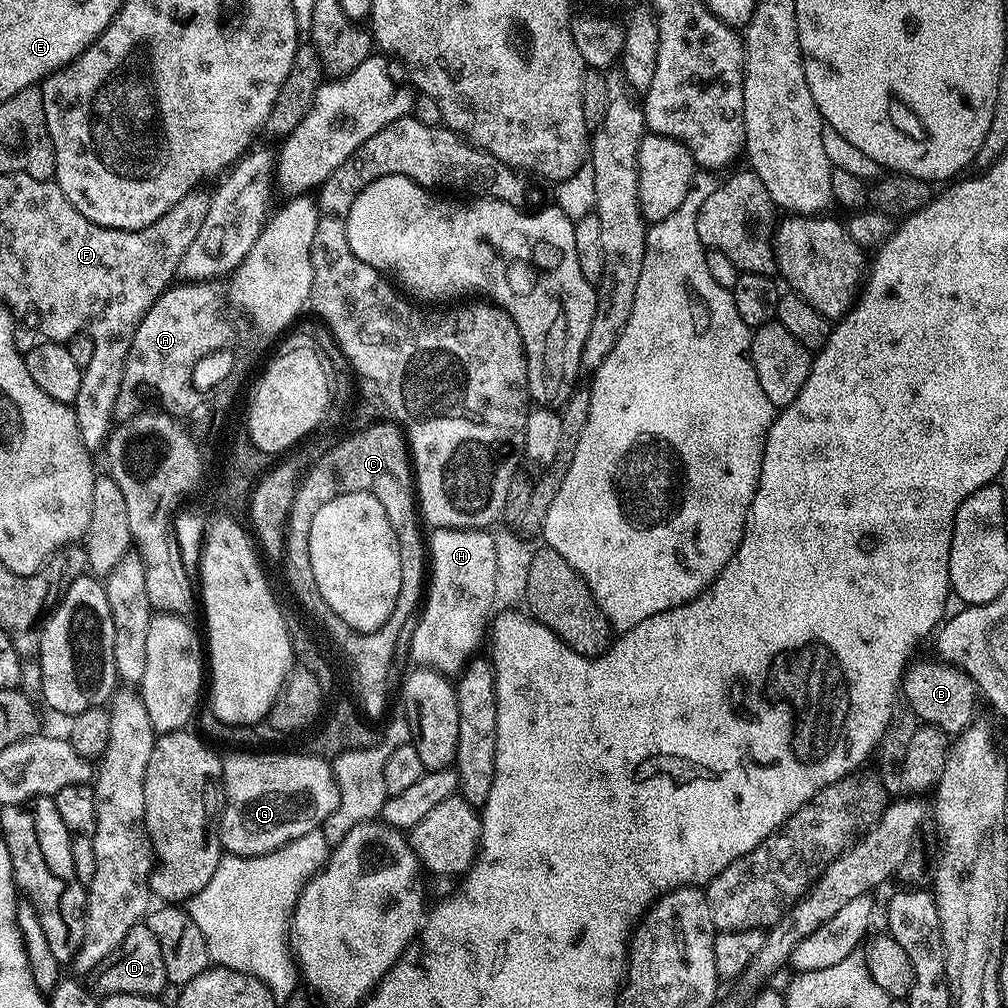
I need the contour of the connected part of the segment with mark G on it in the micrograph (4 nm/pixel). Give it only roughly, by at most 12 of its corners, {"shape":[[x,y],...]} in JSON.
{"shape":[[323,756],[223,761],[225,853],[265,856],[340,801]]}

